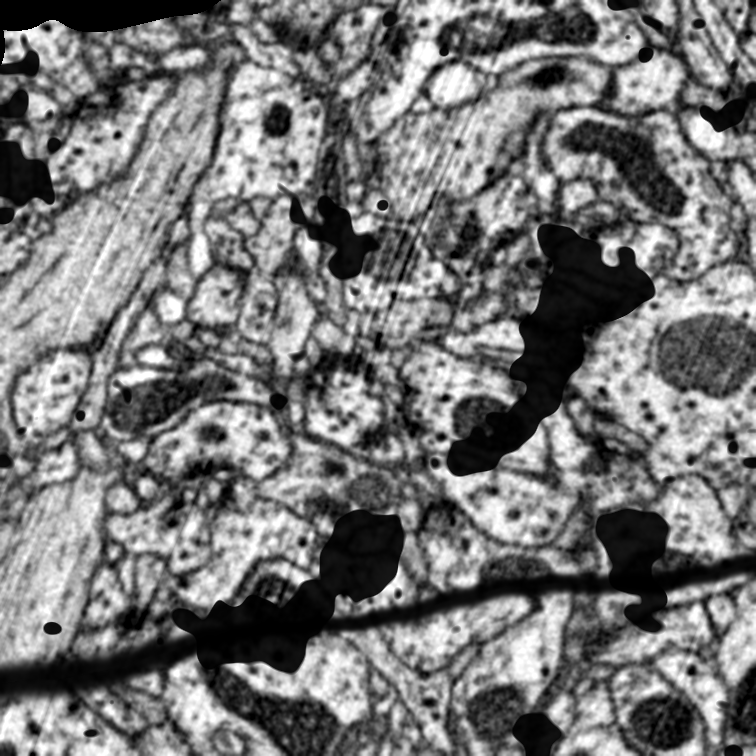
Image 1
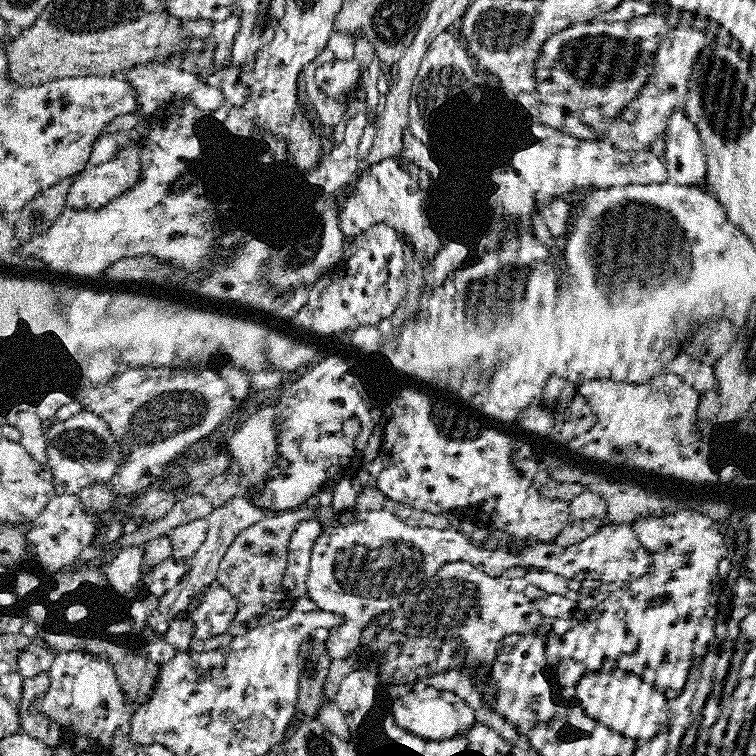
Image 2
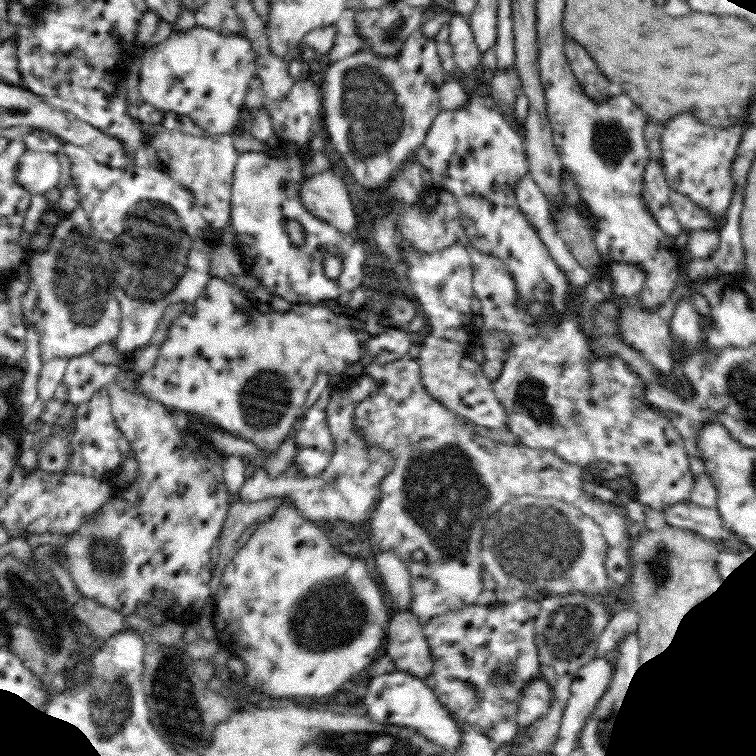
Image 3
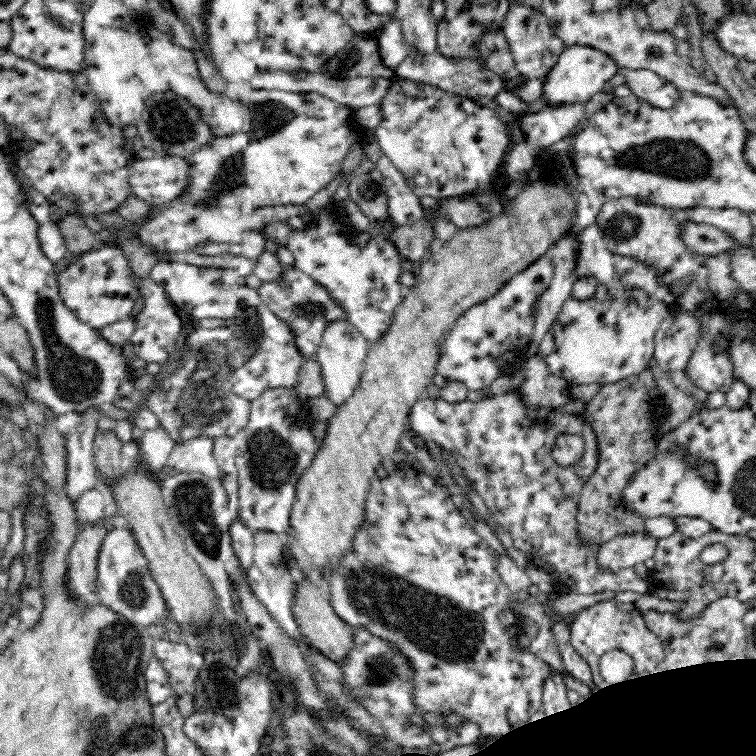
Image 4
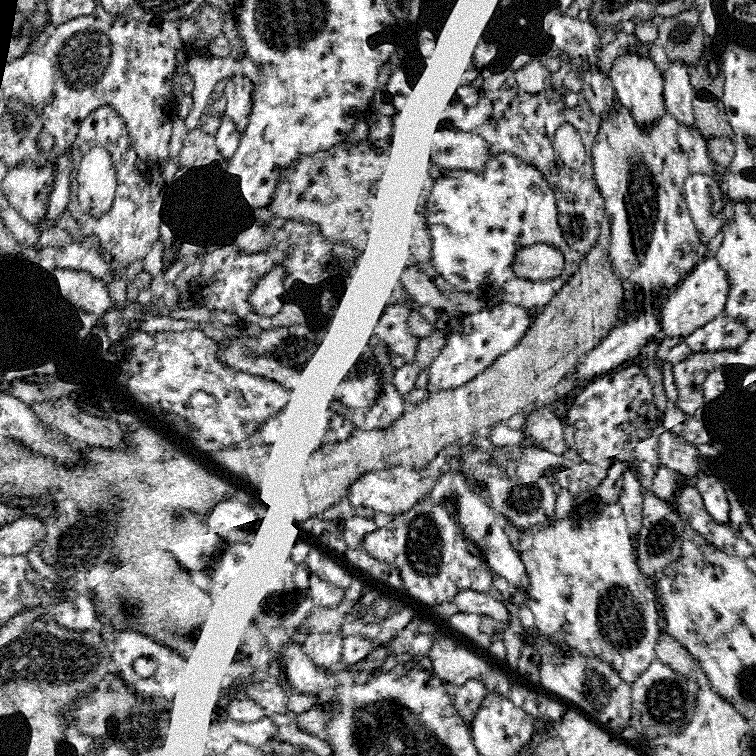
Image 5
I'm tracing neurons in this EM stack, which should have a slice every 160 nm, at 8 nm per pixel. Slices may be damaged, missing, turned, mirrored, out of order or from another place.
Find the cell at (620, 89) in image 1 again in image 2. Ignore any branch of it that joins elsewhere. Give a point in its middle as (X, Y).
(635, 709)

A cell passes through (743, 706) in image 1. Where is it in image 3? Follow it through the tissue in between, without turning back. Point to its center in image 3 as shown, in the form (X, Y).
(259, 751)

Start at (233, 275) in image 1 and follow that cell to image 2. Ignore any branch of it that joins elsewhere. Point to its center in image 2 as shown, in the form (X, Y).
(187, 538)

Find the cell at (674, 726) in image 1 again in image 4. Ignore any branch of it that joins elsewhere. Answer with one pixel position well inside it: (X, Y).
(678, 570)

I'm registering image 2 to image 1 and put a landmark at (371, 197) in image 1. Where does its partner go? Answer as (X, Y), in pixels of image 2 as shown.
(351, 621)

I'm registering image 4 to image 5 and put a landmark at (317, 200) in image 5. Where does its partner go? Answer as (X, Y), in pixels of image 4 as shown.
(603, 439)

